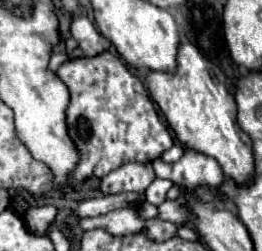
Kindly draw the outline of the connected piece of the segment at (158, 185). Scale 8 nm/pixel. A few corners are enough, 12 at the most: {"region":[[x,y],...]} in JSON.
{"region":[[155,178],[145,190],[145,200],[155,206],[165,202],[173,182]]}

